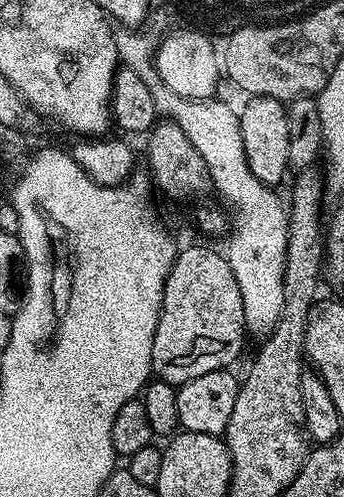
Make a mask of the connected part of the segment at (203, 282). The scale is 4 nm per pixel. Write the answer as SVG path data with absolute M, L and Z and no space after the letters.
M189 245L178 252L177 258L173 260L173 269L167 275L167 283L163 291L163 303L159 311L159 323L155 327L155 339L151 347L153 356L153 373L158 378L175 386L186 385L191 379L199 379L199 375L207 375L207 371L215 371L232 366L232 361L241 353L241 348L245 345L247 334L245 331L245 320L243 319L243 295L239 295L239 283L235 283L235 274L229 266L229 260L225 258L224 252L216 253L213 249L208 249L205 245Z

